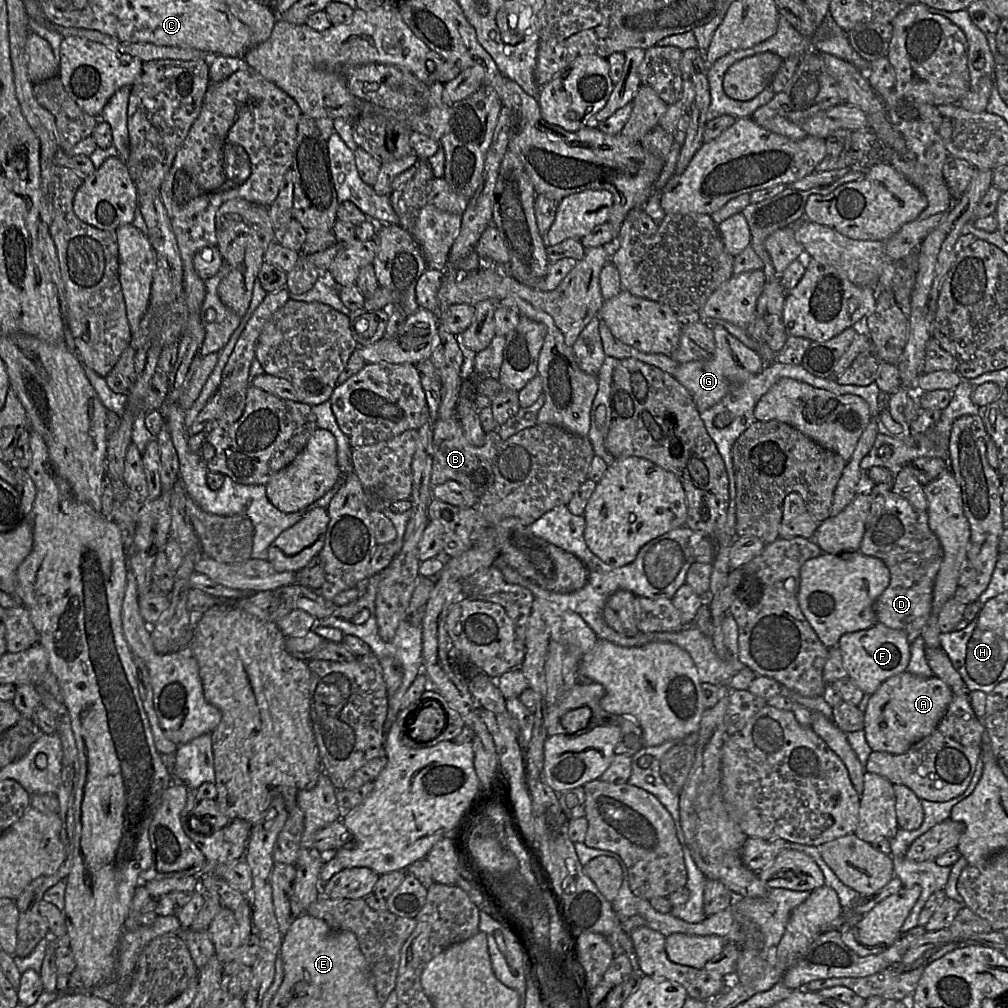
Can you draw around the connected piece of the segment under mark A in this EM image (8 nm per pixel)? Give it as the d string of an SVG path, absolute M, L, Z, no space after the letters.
M905 671L884 681L879 688L867 696L864 714L865 739L872 751L894 755L905 753L913 744L930 735L944 716L953 698L952 689L936 676L922 678Z

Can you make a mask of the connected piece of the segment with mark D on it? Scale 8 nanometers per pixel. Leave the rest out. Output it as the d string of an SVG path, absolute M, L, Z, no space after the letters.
M890 490L883 495L883 505L881 511L876 513L876 520L866 527L858 552L882 560L890 572L889 585L874 604L878 623L904 632L912 643L920 637L932 615L933 587L943 560L943 550L929 527L927 512L914 508L905 498Z

